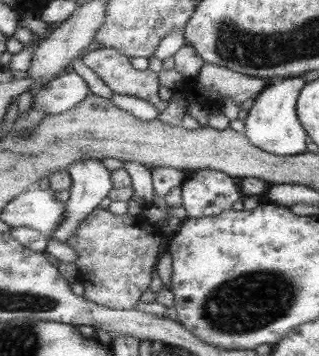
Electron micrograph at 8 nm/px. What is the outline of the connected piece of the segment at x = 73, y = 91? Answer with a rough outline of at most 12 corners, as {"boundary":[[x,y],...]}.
{"boundary":[[63,74],[32,97],[33,109],[60,115],[89,94],[81,75]]}

